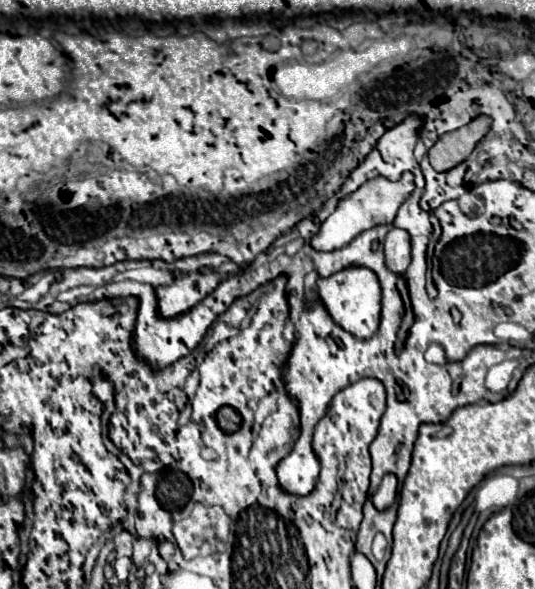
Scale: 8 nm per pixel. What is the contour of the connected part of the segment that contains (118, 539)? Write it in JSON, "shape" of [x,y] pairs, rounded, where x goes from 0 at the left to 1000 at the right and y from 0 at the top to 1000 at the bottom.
{"shape":[[[228,903],[219,907],[211,915],[211,934],[219,946],[239,944],[245,946],[249,929],[247,917],[250,912],[241,903]]]}

